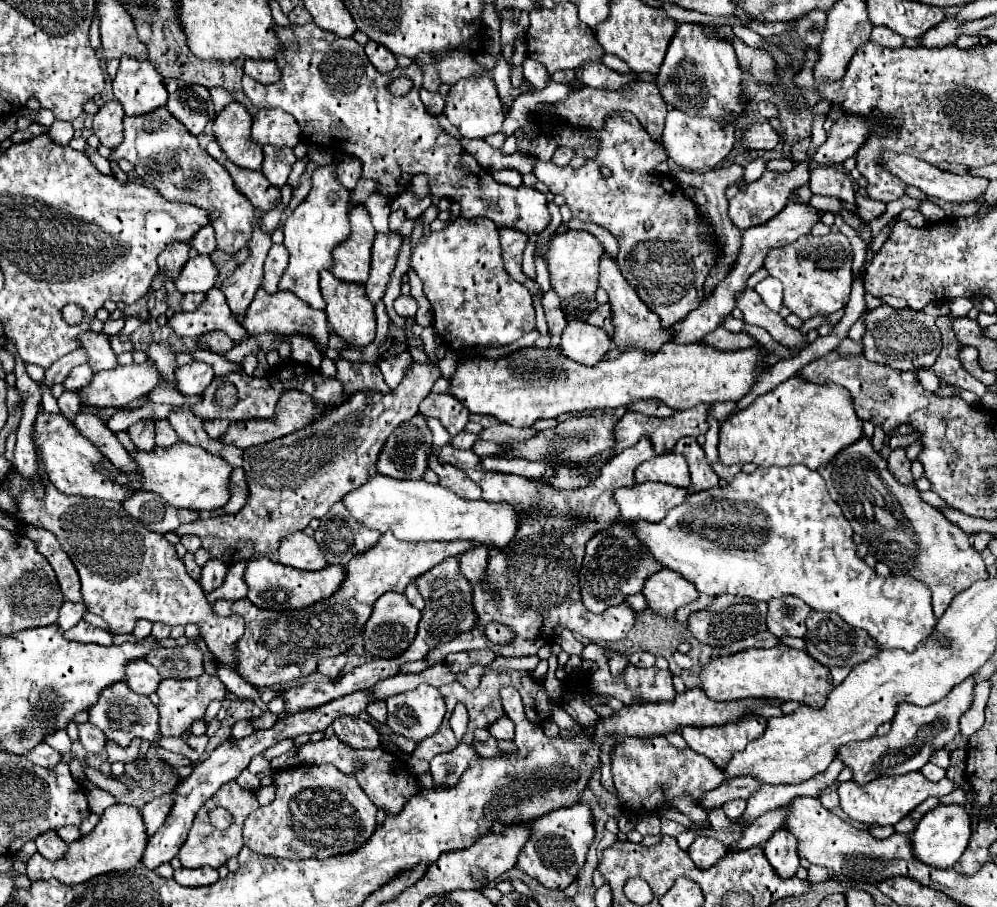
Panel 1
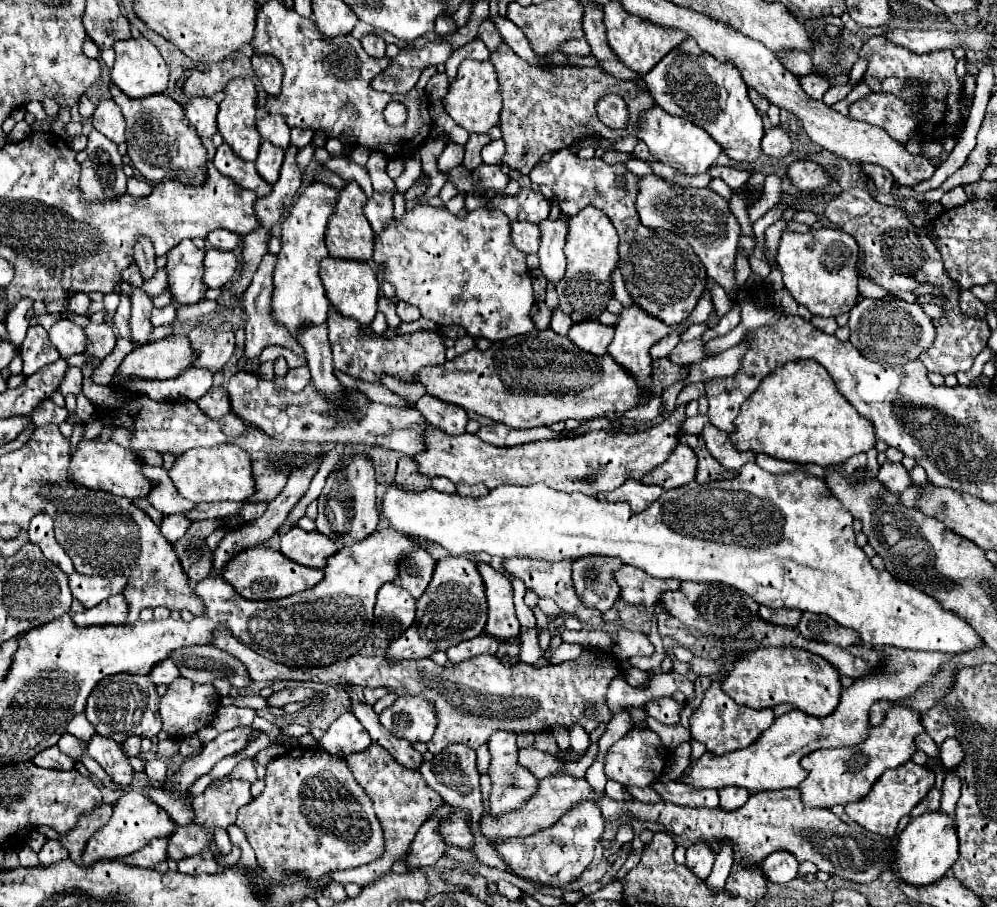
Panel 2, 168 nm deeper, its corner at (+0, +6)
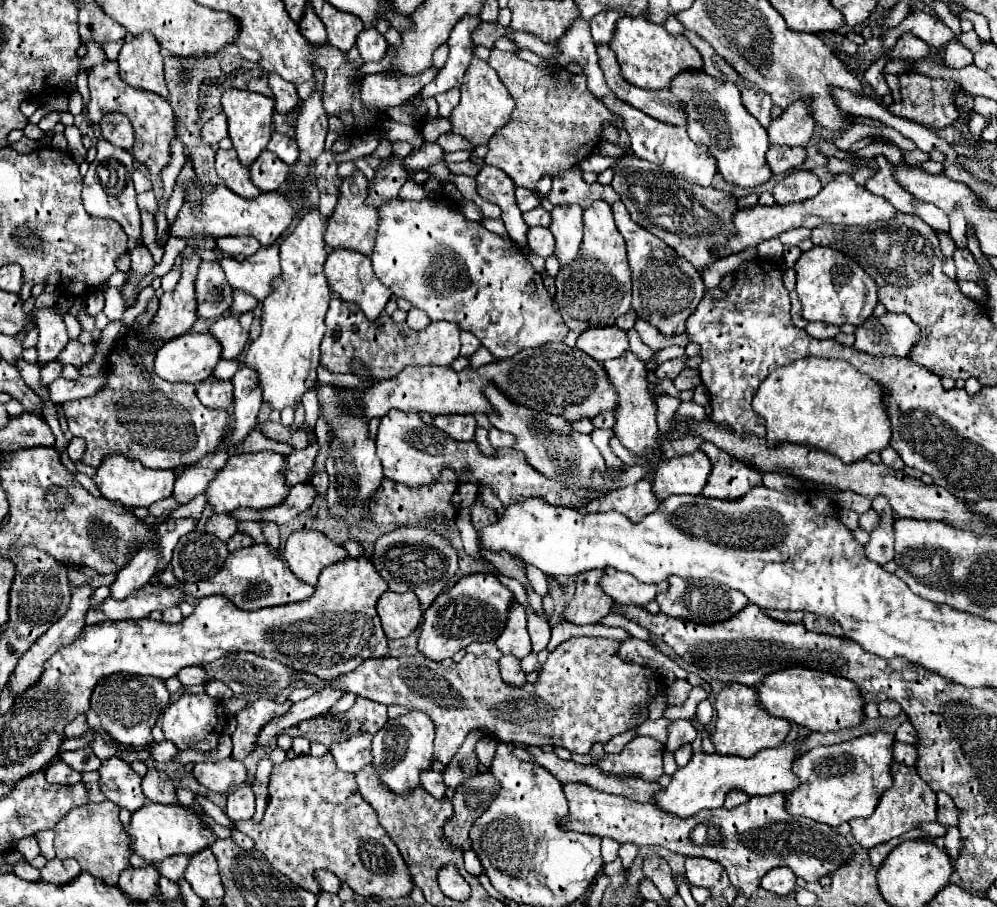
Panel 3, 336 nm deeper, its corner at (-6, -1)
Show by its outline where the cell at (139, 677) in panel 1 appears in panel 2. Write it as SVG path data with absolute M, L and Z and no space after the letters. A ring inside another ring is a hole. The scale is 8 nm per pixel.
M164 659L162 663L156 663L152 667L152 671L150 671L148 677L152 679L154 685L158 685L158 683L168 685L168 683L172 683L178 677L178 669L176 669L176 665L174 665L172 659Z

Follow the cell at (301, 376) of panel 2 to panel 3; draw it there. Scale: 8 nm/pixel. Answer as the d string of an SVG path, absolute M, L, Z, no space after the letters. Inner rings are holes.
M310 390L304 394L304 400L302 400L302 406L306 410L306 420L304 420L304 426L306 430L314 432L314 426L316 426L316 420L318 420L318 400L316 400L316 390Z

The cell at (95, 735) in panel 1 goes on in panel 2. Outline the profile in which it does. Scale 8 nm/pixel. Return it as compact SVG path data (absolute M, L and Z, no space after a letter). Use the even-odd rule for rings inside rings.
M92 735L88 743L88 755L96 759L102 769L118 783L118 785L130 785L132 781L132 767L122 753L120 745L114 743L114 739L102 739L102 735Z

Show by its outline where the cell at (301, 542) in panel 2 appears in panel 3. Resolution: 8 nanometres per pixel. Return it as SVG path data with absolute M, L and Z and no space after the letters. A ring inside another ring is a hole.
M296 530L290 534L284 546L284 558L290 570L306 584L316 586L320 572L348 558L346 548L328 540L322 532L316 530Z

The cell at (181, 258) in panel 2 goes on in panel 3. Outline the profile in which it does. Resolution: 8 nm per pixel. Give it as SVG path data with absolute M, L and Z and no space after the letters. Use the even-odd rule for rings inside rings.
M202 262L196 278L196 298L198 298L198 316L202 318L220 318L230 312L232 306L232 288L224 278L224 272L218 262Z

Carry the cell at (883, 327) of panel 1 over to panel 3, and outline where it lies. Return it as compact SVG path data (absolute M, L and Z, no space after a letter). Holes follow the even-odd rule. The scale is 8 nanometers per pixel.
M906 314L870 316L864 326L856 328L854 348L872 356L906 358L920 338L920 328Z

